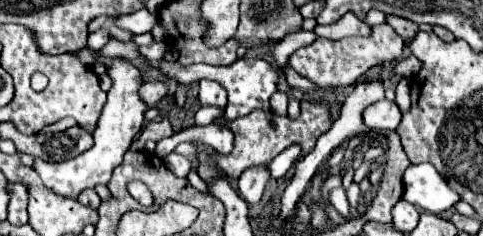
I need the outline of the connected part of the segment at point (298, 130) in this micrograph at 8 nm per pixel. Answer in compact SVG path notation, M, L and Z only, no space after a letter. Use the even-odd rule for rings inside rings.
M303 99L301 101L301 115L297 121L291 121L289 117L277 117L271 111L253 111L247 117L239 117L231 123L231 131L235 133L233 155L227 155L227 157L217 155L215 163L201 163L199 175L203 181L209 181L215 173L237 179L247 167L267 165L273 157L277 157L291 143L299 143L303 147L301 155L307 155L315 147L317 137L321 133L325 133L329 127L331 127L331 119L329 119L329 109L325 103L311 103L311 101ZM229 171L233 171L233 173L229 173Z

